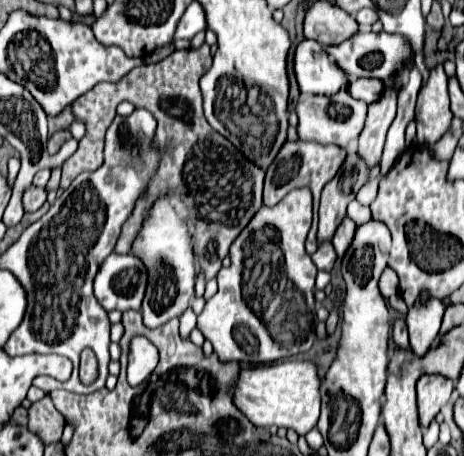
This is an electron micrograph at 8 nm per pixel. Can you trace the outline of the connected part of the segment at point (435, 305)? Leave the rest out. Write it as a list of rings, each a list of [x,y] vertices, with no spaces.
[[[424,299],[408,311],[406,325],[410,331],[410,347],[418,357],[424,357],[438,337],[440,321],[444,315],[444,305],[438,299]]]

